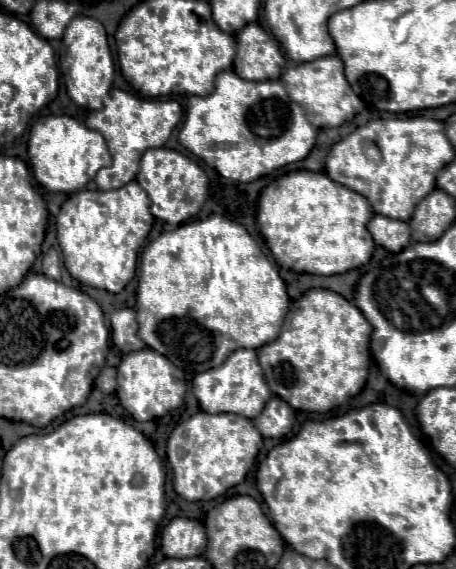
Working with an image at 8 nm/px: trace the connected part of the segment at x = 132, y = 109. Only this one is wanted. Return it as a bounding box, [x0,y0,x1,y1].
[86,90,182,190]

